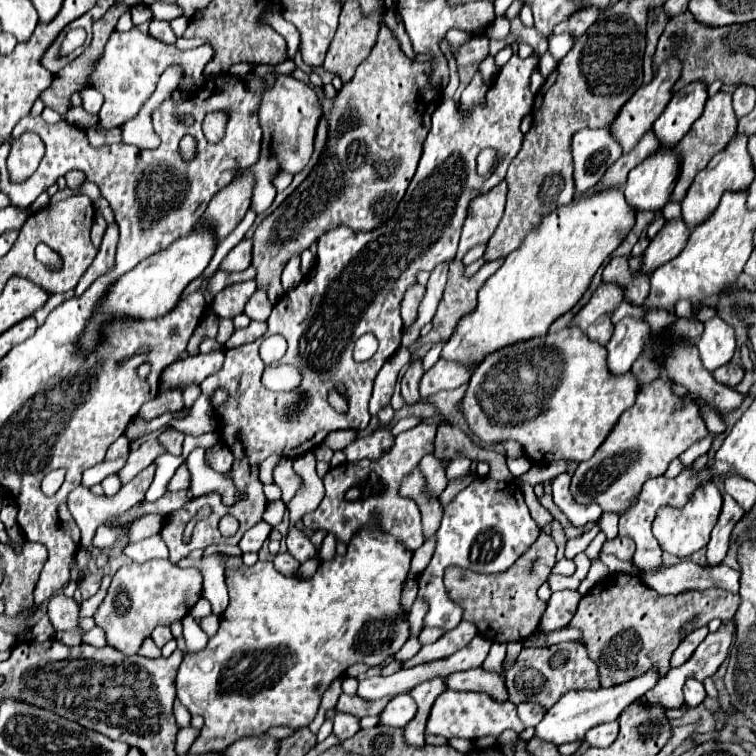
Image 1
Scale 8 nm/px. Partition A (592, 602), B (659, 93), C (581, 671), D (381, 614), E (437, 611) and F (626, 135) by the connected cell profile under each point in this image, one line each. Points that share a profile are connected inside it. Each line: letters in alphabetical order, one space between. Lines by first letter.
A
B F
C
D
E

